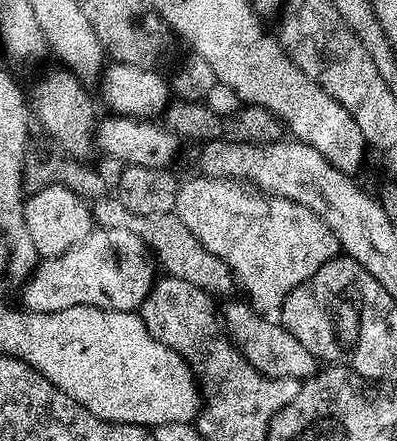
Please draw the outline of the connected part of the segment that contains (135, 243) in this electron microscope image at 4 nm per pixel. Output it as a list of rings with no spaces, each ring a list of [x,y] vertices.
[[[91,229],[83,242],[77,242],[58,258],[43,261],[25,283],[22,302],[31,314],[59,314],[68,308],[93,306],[96,310],[125,310],[134,312],[141,307],[156,283],[155,263],[148,253],[145,242],[127,230]]]

